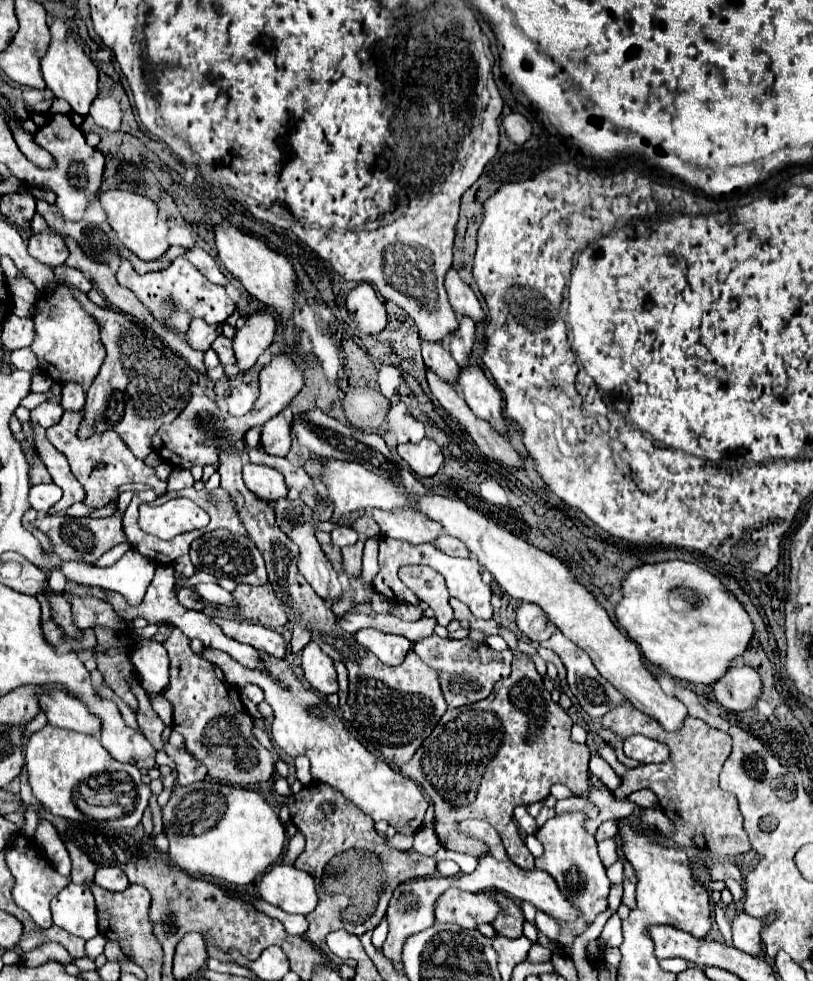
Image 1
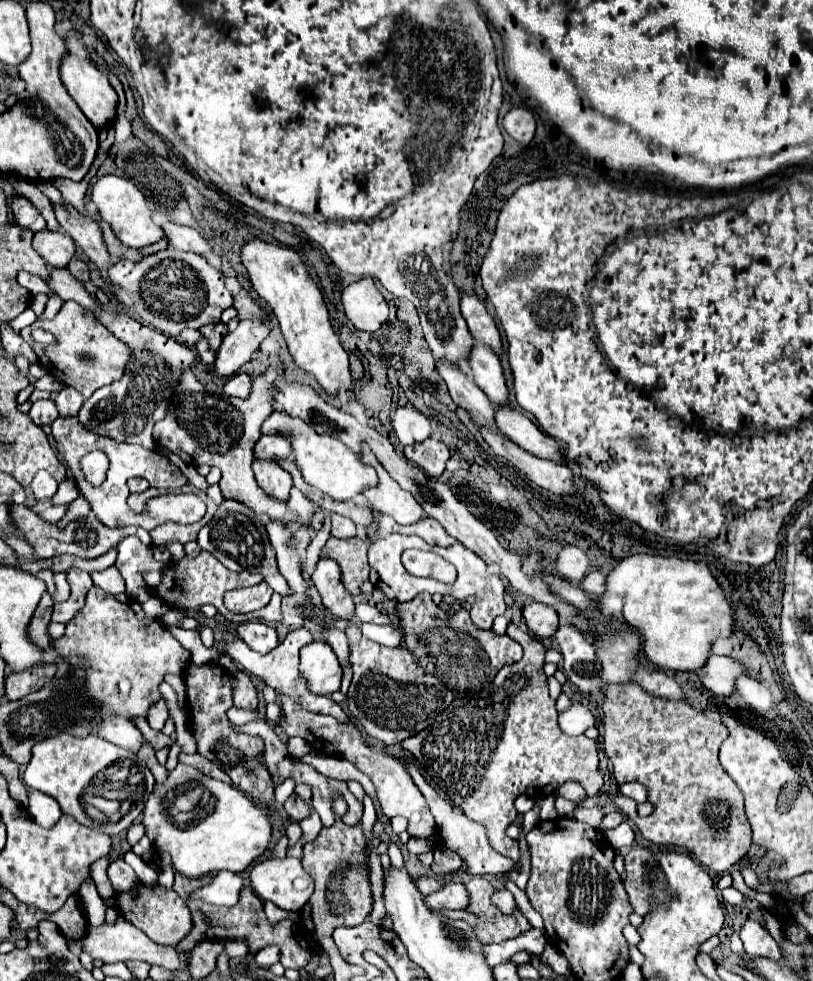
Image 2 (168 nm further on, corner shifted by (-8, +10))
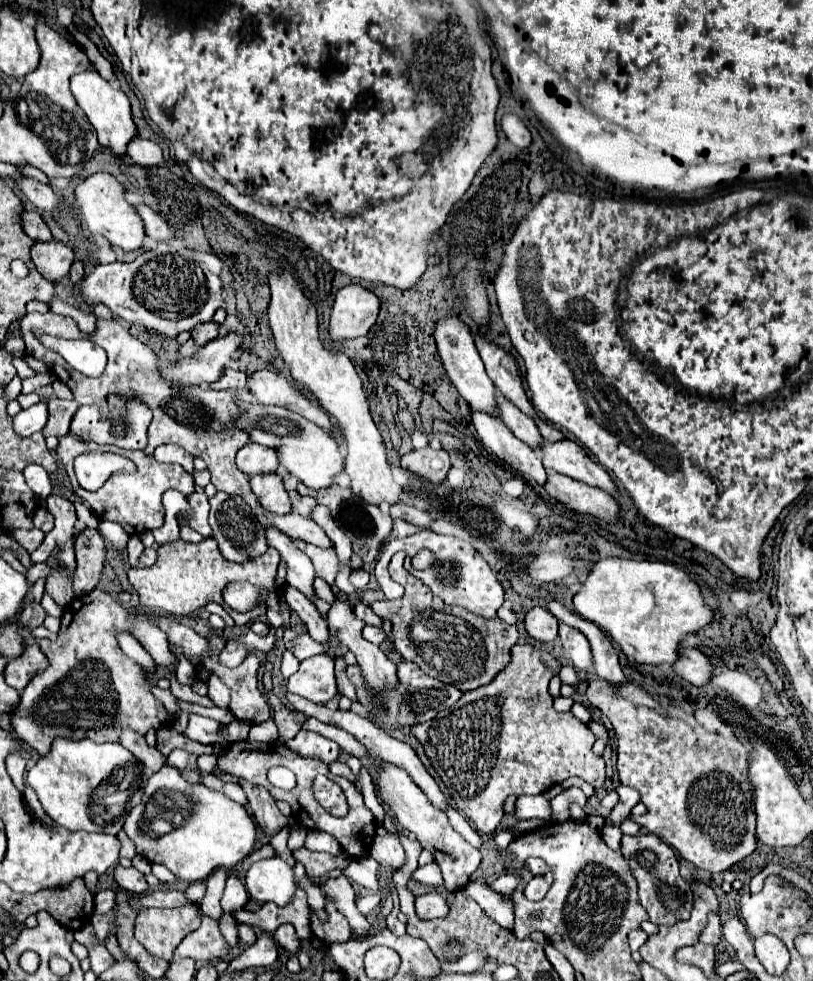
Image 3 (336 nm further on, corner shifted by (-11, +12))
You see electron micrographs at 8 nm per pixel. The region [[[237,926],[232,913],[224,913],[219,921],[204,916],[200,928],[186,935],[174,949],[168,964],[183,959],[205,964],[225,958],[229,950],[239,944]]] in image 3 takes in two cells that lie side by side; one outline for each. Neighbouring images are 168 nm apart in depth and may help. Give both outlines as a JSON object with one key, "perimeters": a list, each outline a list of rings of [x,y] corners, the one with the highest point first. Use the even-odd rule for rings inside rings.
{"perimeters":[[[[224,913],[219,919],[219,929],[229,950],[239,944],[238,923],[232,913]]],[[[204,916],[200,928],[184,937],[172,952],[168,964],[183,959],[192,959],[195,963],[213,962],[225,958],[229,949],[218,927],[219,921]]]]}

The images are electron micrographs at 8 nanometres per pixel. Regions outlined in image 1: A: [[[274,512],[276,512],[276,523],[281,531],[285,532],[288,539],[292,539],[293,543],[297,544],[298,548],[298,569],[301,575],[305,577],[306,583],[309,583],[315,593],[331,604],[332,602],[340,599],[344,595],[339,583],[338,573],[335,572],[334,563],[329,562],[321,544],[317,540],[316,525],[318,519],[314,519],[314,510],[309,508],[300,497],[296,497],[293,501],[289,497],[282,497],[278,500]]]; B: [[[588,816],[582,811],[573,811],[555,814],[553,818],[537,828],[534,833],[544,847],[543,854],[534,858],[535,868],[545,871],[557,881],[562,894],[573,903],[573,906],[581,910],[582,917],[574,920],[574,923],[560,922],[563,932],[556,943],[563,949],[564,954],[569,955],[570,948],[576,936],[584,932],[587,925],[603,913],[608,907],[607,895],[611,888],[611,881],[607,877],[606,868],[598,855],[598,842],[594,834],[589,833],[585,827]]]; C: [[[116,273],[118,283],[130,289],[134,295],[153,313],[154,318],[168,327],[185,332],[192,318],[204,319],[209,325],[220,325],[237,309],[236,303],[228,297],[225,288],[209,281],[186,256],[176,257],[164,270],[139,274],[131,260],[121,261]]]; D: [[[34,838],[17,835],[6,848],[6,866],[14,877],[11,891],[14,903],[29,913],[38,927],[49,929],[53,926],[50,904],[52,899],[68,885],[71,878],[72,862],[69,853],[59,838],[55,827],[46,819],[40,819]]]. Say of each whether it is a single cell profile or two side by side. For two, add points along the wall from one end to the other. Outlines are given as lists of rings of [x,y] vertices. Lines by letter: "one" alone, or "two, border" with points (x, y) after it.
A: one
B: one
C: one
D: two, border (34, 838), (48, 861), (61, 874), (69, 878)

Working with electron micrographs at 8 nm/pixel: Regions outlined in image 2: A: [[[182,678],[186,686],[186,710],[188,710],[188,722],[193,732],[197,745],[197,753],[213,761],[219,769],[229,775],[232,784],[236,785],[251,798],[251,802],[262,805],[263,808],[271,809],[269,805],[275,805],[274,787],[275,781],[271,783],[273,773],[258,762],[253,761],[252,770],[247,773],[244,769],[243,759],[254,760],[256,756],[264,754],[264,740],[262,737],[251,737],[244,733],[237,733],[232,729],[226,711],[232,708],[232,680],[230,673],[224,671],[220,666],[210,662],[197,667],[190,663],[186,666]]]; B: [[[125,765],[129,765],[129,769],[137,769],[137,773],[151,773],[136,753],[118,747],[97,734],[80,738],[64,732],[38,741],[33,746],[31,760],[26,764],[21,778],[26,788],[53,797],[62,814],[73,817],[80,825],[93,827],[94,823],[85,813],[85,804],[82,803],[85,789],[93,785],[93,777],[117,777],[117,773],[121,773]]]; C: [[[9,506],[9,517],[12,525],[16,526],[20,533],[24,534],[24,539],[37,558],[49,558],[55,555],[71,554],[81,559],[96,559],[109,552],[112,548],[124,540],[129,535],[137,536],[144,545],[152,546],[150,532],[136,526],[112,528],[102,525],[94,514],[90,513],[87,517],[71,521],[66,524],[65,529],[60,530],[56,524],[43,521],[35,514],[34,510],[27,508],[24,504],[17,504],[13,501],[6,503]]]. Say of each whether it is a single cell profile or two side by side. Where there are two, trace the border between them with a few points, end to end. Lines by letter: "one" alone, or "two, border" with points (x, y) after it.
A: one
B: one
C: one

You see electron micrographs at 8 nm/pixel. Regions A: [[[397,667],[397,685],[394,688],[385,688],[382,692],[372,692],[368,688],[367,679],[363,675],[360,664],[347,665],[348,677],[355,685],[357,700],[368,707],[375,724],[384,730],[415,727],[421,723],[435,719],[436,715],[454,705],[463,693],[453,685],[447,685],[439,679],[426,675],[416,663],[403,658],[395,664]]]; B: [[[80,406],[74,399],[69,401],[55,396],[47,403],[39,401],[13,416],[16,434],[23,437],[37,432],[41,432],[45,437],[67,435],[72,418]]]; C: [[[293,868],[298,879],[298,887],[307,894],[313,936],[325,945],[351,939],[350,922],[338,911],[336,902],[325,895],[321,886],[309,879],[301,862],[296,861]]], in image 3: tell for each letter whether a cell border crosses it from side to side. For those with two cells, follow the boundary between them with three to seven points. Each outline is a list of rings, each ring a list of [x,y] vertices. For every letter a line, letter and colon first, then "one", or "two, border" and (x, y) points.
A: one
B: two, border (47, 403), (48, 422), (42, 431)
C: two, border (324, 893), (325, 902), (323, 908), (327, 919), (321, 920), (310, 911)

